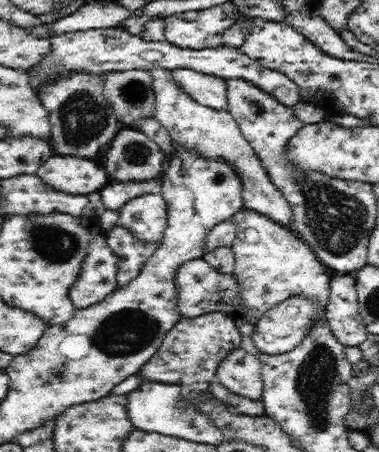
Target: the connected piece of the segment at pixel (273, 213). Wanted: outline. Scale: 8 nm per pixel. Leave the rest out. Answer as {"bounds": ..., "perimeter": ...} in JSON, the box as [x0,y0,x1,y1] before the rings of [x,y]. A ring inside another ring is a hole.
{"bounds":[148,65,293,230],"perimeter":[[[158,65],[150,68],[148,74],[154,90],[153,116],[168,131],[175,146],[185,148],[194,158],[213,160],[229,166],[239,180],[243,208],[258,212],[293,230],[291,208],[287,200],[269,181],[267,172],[242,134],[237,120],[228,112],[215,111],[196,102],[190,93],[177,84],[174,69]]]}

